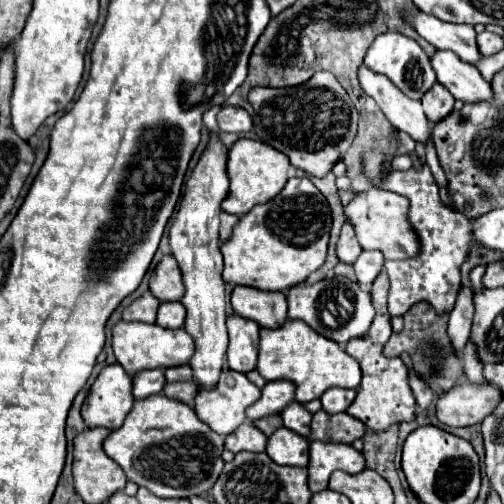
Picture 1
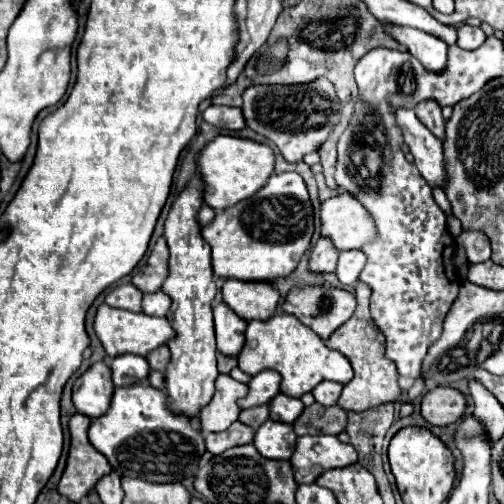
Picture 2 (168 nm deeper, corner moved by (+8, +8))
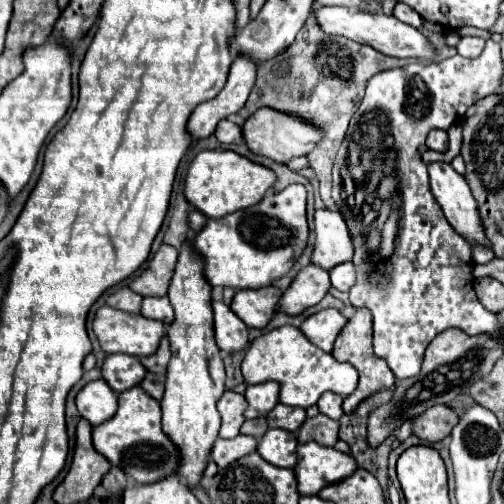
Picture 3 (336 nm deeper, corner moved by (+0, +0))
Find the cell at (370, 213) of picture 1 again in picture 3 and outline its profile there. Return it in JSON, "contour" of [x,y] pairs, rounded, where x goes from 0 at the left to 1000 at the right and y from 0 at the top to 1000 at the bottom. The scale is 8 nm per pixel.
{"contour":[[[627,417],[623,460],[627,460],[627,480],[615,512],[619,524],[643,536],[659,536],[671,524],[698,516],[698,480],[675,421]]]}

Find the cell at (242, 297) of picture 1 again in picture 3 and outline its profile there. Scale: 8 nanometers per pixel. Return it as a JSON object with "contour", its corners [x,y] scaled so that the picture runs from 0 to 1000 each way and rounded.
{"contour":[[[528,567],[512,575],[472,575],[460,595],[460,619],[488,647],[524,651],[540,635],[556,587],[560,579],[544,567]]]}

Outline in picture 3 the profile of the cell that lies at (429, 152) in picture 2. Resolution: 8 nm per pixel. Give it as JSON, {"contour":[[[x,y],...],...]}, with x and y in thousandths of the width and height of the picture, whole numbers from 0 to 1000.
{"contour":[[[853,321],[849,325],[849,345],[853,345],[853,373],[869,397],[869,405],[877,409],[881,417],[881,429],[885,437],[893,440],[893,448],[929,480],[929,484],[940,484],[940,488],[956,488],[956,492],[968,492],[976,496],[976,484],[960,460],[960,444],[948,429],[948,409],[944,409],[944,397],[929,373],[929,361],[889,325],[889,321]]]}

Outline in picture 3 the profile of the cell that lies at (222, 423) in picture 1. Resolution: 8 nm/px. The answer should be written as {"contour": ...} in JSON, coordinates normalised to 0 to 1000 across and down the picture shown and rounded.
{"contour":[[[444,778],[433,794],[433,813],[440,821],[440,869],[464,869],[476,861],[476,845],[484,841],[484,813],[492,810],[492,798],[480,782],[468,778]]]}

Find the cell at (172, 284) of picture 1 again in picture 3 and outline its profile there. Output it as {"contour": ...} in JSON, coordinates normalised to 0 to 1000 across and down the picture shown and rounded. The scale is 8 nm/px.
{"contour":[[[321,484],[294,520],[290,536],[258,560],[258,571],[278,587],[329,587],[329,575],[349,532],[349,516],[353,516],[349,492]]]}

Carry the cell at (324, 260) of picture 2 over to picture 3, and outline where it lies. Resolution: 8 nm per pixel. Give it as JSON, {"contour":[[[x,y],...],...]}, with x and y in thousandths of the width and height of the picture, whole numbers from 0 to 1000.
{"contour":[[[611,524],[591,540],[575,571],[560,583],[552,599],[552,619],[563,619],[567,627],[595,627],[603,615],[627,607],[655,575],[651,540]]]}

